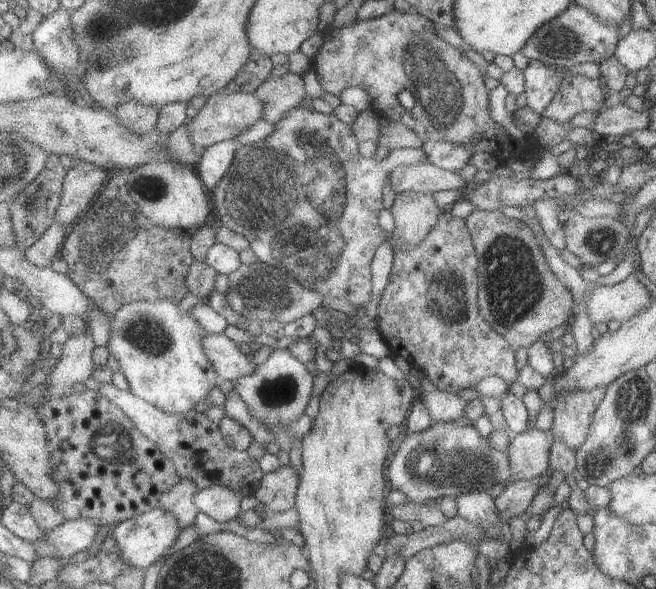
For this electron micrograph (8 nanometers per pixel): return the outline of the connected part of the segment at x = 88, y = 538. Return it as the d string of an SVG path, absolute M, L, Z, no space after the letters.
M93 518L68 520L65 524L47 530L45 540L33 542L39 558L49 558L60 562L68 561L75 554L93 546L99 526Z

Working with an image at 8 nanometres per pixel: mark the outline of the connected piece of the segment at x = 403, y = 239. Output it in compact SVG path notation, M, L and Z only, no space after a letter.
M431 192L398 193L391 207L395 228L387 233L387 242L391 242L393 252L413 250L427 240L444 211Z

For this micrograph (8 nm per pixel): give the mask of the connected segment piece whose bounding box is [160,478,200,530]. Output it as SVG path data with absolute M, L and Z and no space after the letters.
M189 478L189 480L181 479L181 482L175 488L163 493L160 507L171 510L175 514L181 530L195 524L195 519L200 510L195 504L194 498L199 491L200 488L197 488L197 484Z

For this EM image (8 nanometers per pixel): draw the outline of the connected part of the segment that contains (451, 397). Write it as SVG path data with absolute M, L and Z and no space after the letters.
M439 389L420 394L421 402L427 404L427 410L434 422L456 421L467 408L468 400L459 398L457 394L443 392Z

